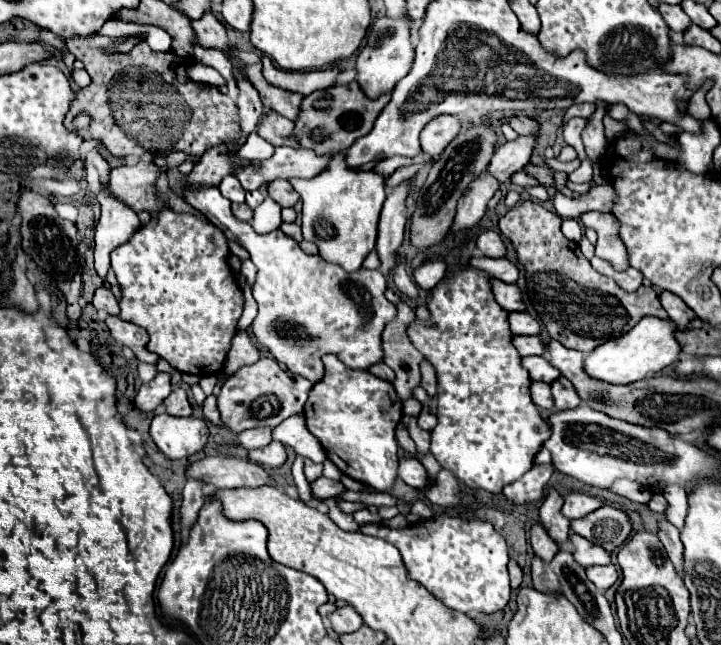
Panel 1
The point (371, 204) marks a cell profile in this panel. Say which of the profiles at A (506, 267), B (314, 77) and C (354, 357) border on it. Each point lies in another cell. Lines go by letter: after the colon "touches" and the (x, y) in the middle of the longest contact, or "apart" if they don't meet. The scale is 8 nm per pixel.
A: apart
B: apart
C: touches (337, 264)

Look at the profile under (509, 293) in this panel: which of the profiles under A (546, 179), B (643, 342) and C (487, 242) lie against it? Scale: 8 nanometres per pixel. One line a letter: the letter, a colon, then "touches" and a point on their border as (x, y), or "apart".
A: apart
B: apart
C: apart

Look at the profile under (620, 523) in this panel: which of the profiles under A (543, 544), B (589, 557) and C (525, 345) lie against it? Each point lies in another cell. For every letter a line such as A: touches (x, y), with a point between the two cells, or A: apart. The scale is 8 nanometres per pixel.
A: apart
B: touches (593, 542)
C: apart

